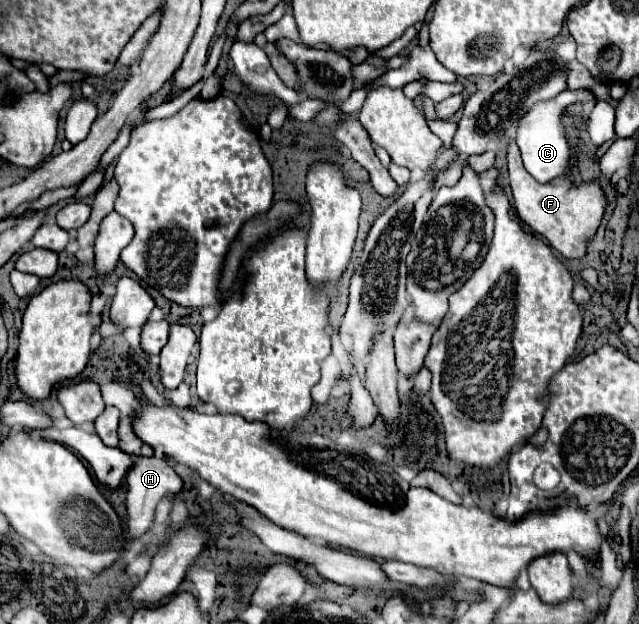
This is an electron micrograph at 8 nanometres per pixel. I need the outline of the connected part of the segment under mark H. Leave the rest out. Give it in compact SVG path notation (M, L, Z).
M136 456L136 462L132 464L132 468L128 470L128 476L126 476L126 484L128 484L128 498L126 498L126 508L128 508L128 530L130 530L130 536L132 538L138 538L142 536L152 520L154 520L154 510L156 510L156 504L166 496L166 494L178 494L182 490L182 480L180 476L174 472L174 468L168 464L168 460L164 456L148 456L148 458L138 458Z

